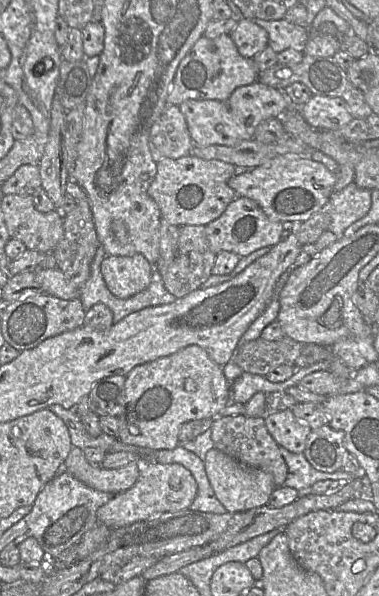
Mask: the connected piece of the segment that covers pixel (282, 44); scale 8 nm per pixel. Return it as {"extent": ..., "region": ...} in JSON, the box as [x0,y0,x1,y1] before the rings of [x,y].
{"extent":[251,18,310,53],"region":[[[258,18],[251,20],[268,32],[268,45],[276,53],[289,48],[303,51],[310,39],[308,26],[295,25],[284,18],[281,20],[262,20]]]}

